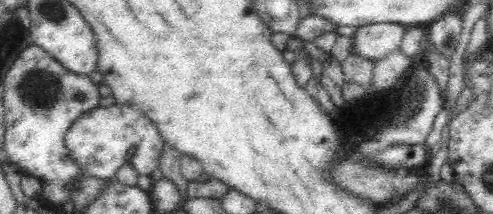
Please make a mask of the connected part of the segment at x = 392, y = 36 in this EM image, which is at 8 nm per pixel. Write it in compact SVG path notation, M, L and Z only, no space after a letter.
M374 23L357 28L352 35L352 53L371 59L383 59L399 49L406 26L400 23Z

